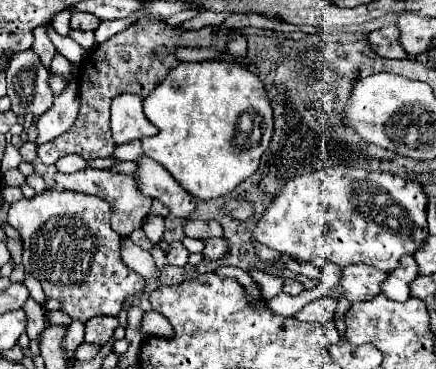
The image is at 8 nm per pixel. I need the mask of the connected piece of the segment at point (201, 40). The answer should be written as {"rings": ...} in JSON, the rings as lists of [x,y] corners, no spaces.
{"rings":[[[143,16],[119,34],[111,36],[97,50],[87,52],[79,68],[79,98],[81,110],[79,118],[71,130],[57,136],[49,144],[41,144],[37,154],[43,164],[55,164],[61,156],[79,154],[85,160],[111,158],[117,144],[111,138],[109,128],[109,106],[111,100],[123,92],[133,92],[143,98],[165,80],[167,72],[179,64],[175,62],[173,50],[179,46],[211,46],[215,50],[225,50],[231,38],[231,30],[225,26],[203,26],[201,30],[183,30],[179,26],[169,26],[163,16]]]}

